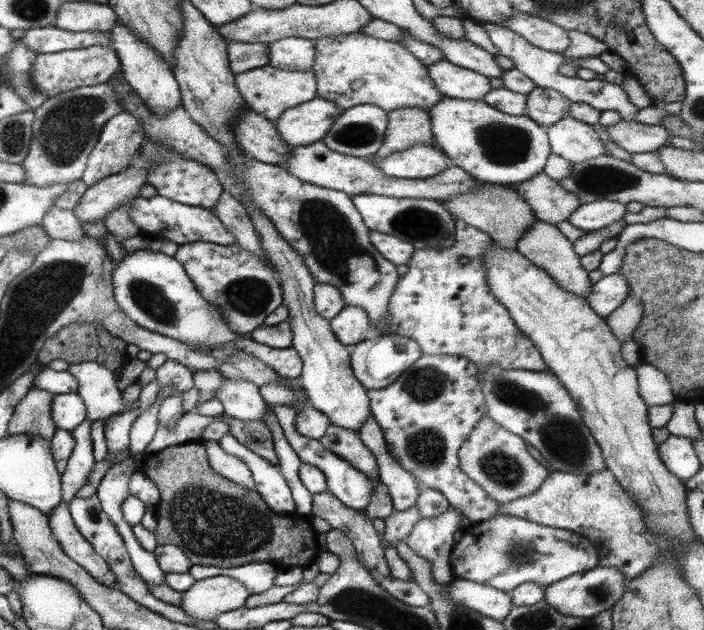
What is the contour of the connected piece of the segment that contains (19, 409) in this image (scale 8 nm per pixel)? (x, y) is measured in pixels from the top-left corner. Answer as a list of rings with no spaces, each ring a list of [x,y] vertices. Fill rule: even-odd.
[[[32,386],[15,404],[6,435],[26,435],[49,441],[56,432],[51,418],[53,394]]]

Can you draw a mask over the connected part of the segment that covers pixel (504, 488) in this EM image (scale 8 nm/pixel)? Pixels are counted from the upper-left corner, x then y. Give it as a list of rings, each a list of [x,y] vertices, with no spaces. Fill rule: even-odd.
[[[485,414],[457,451],[459,469],[495,502],[507,503],[526,497],[538,490],[539,485],[548,479],[549,470],[529,455],[525,445],[526,442],[519,436],[506,432]]]

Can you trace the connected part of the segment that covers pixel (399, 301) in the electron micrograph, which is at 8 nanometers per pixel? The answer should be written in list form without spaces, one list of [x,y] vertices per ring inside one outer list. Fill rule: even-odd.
[[[454,221],[454,241],[449,247],[423,247],[414,249],[407,272],[399,276],[392,296],[389,298],[385,323],[375,324],[372,334],[395,334],[410,338],[419,345],[423,355],[457,355],[465,357],[478,368],[483,365],[499,365],[501,369],[525,369],[531,372],[548,370],[545,361],[533,343],[515,326],[509,312],[489,293],[485,280],[483,255],[491,245],[487,234],[469,227],[460,221]],[[459,258],[467,258],[466,264],[459,263]]]

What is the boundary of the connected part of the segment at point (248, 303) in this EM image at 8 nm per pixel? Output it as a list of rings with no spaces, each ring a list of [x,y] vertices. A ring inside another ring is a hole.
[[[205,241],[187,242],[178,245],[172,257],[184,268],[202,300],[219,310],[227,328],[235,334],[249,334],[262,324],[267,314],[282,305],[282,290],[275,274],[266,268],[261,258],[235,242],[229,246]]]

